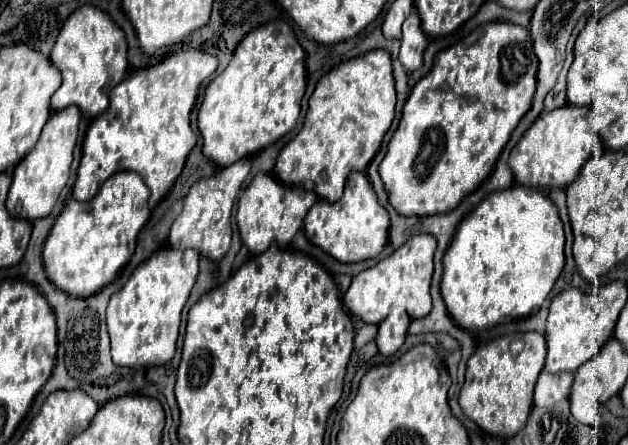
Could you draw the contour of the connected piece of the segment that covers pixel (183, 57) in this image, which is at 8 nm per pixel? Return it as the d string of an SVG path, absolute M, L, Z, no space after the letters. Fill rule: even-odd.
M184 50L170 54L152 68L134 70L116 88L112 88L108 112L102 112L88 126L74 198L80 202L92 200L100 184L120 170L138 172L150 190L149 208L154 208L180 176L196 136L190 128L190 112L196 104L200 84L216 70L214 56L202 50Z

